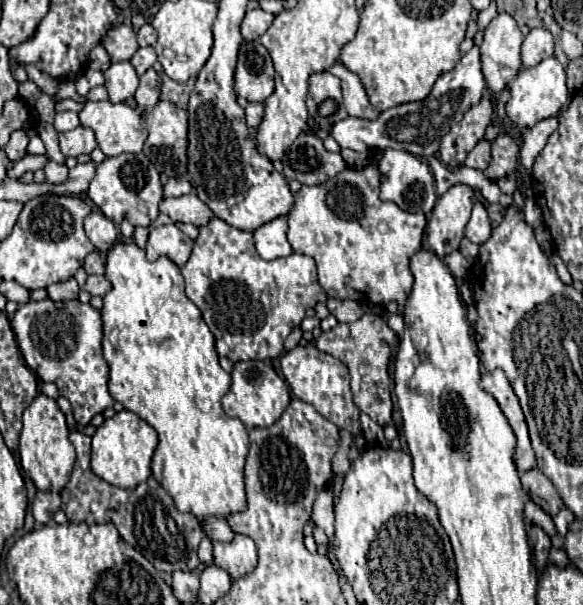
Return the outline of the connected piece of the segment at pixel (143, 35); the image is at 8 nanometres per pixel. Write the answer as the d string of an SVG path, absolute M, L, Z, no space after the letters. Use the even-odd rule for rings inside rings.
M150 23L142 25L138 31L138 45L140 47L148 47L148 45L156 45L156 31Z

